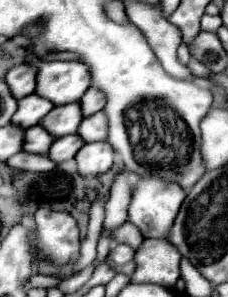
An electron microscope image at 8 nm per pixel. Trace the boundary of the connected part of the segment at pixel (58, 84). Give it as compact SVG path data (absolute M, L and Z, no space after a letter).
M27 57L23 61L37 65L37 95L55 105L79 101L91 87L89 67L81 61L39 61L37 57Z

